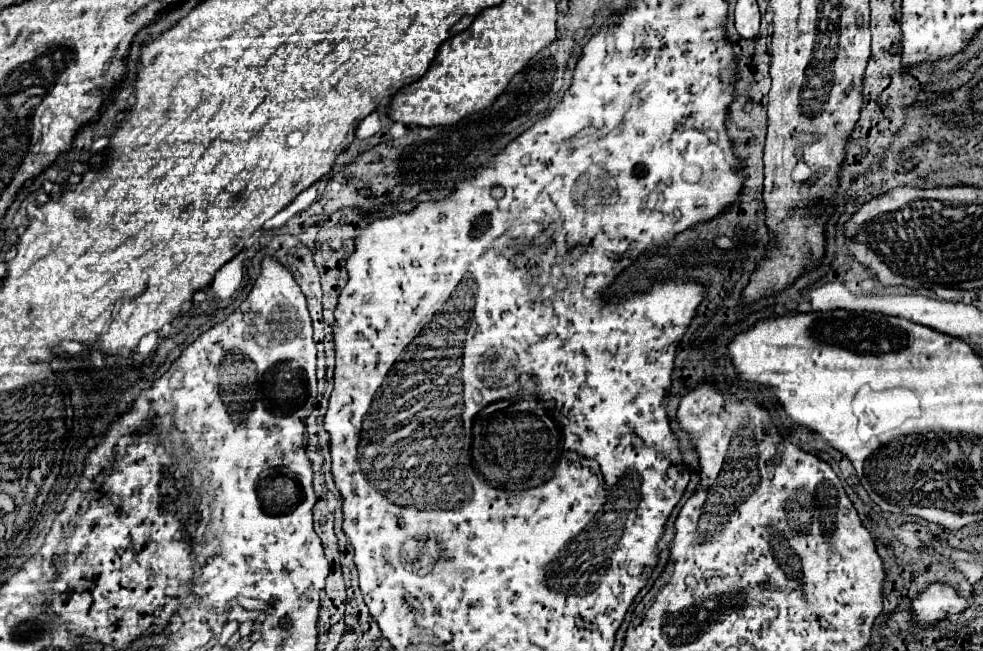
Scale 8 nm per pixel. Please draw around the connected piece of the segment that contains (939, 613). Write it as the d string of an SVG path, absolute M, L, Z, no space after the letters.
M931 584L913 600L913 612L917 616L917 622L925 626L939 622L945 614L963 612L965 608L967 602L961 596L957 596L957 592L951 586L945 584Z

